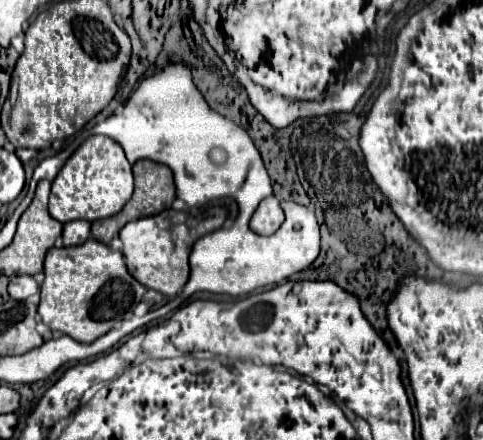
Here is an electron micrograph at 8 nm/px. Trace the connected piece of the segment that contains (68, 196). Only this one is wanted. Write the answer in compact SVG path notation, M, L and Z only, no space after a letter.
M89 136L65 162L51 186L49 214L61 224L71 220L101 220L115 216L133 194L131 164L123 148L107 136Z

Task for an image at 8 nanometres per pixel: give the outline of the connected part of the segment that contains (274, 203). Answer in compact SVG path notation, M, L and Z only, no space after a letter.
M267 196L251 216L251 230L263 236L269 236L283 224L283 220L285 216L279 206L279 200L275 196Z

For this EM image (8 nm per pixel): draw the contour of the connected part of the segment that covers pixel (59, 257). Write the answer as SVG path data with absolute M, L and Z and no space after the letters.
M89 238L87 242L79 246L69 248L51 248L45 256L45 280L40 286L40 302L38 304L38 318L43 324L47 324L53 332L61 332L71 336L77 342L93 342L99 336L107 334L111 328L121 326L123 316L127 310L131 310L135 304L139 304L141 296L145 294L145 286L141 286L125 268L123 254L113 252L107 244L97 242Z

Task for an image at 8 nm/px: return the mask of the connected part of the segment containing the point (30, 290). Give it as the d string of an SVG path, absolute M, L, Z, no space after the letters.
M15 276L9 280L9 294L15 300L25 300L37 292L39 292L39 284L33 276Z

